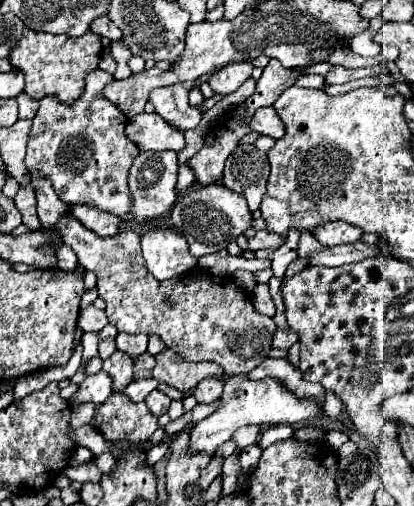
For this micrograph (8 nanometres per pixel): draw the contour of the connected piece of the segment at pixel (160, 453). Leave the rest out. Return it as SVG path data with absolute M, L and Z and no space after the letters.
M174 433L169 436L168 441L164 441L160 444L154 445L151 450L147 453L146 463L148 466L154 466L170 449L170 442L176 438Z

